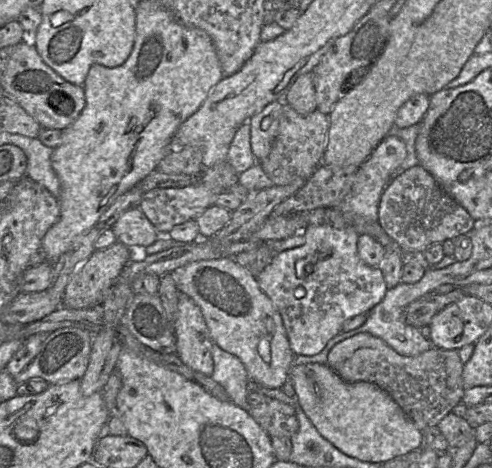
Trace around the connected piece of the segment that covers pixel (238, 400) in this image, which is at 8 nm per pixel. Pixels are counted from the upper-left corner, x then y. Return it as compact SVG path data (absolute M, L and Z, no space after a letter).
M213 344L213 373L210 376L227 392L230 401L249 413L251 406L247 402L247 383L250 380L241 360L233 354Z

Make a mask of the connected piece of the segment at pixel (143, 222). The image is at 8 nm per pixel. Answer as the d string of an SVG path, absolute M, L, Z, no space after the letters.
M139 207L126 211L112 226L117 241L131 250L152 245L158 232Z

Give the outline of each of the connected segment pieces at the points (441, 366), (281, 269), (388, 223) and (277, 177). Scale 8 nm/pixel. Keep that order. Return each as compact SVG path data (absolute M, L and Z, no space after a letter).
M361 333L336 344L327 365L346 382L370 382L385 390L422 432L437 426L464 394L464 364L458 350L433 347L417 356L403 356L382 339Z
M308 225L304 245L276 254L257 276L260 289L270 298L282 317L295 355L313 356L320 353L329 340L341 333L345 321L367 314L385 297L388 287L382 270L368 266L358 255L359 236L351 226L336 229L330 225Z
M420 164L397 173L386 186L378 206L378 221L404 253L423 253L434 243L469 233L476 225L468 211Z
M284 104L279 127L269 155L259 164L274 186L284 186L297 178L309 179L323 162L326 138L329 129L329 115L317 109L307 115L300 115Z

